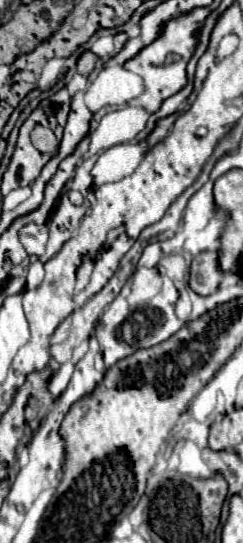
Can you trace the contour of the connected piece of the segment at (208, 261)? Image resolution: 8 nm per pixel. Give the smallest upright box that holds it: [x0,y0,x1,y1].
[189,251,221,295]

